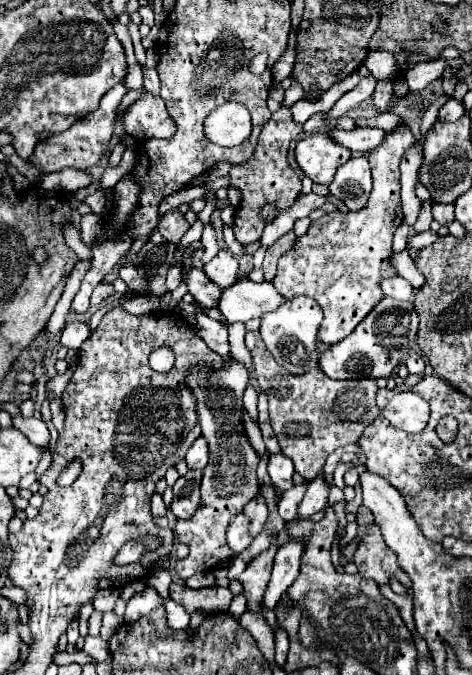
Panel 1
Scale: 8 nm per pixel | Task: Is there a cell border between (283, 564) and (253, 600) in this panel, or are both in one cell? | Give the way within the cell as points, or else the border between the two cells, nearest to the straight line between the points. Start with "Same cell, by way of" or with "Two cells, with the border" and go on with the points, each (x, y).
Two cells, with the border (262, 609), (260, 607), (260, 603), (263, 599), (265, 590), (267, 589), (268, 581), (271, 577), (273, 560), (275, 554), (278, 552), (278, 548)

